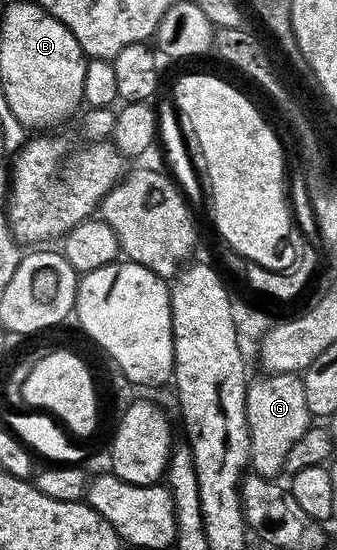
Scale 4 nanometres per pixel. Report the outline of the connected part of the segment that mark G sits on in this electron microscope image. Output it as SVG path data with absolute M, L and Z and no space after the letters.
M265 374L254 377L247 392L247 424L251 436L251 470L258 478L277 480L285 474L291 448L307 436L311 415L307 408L305 384L299 374Z

